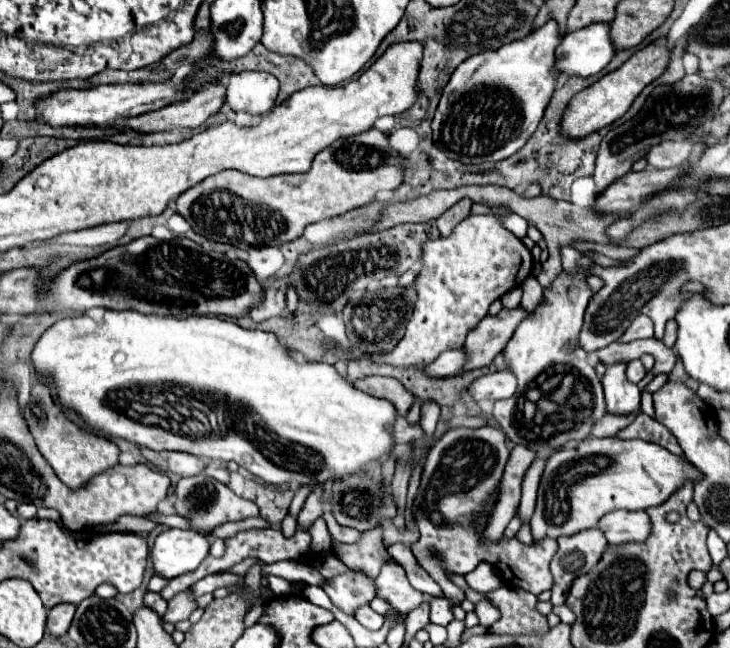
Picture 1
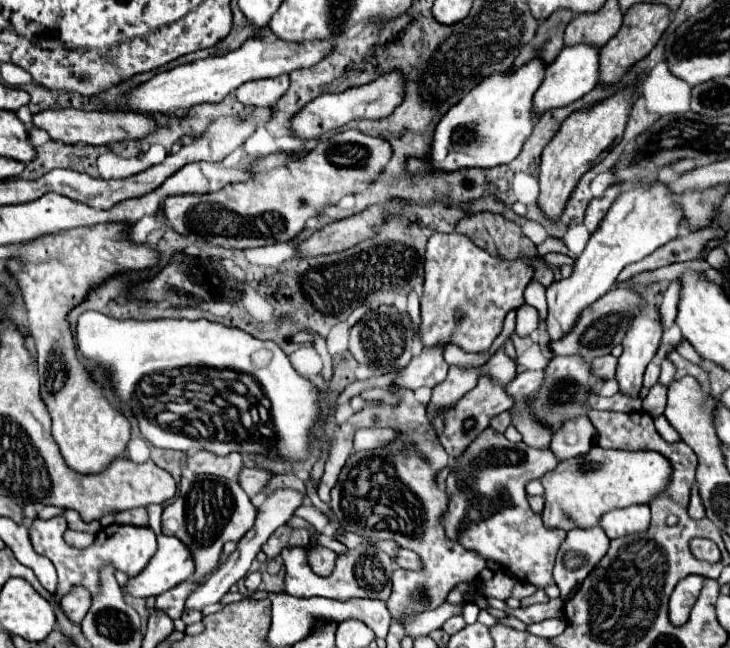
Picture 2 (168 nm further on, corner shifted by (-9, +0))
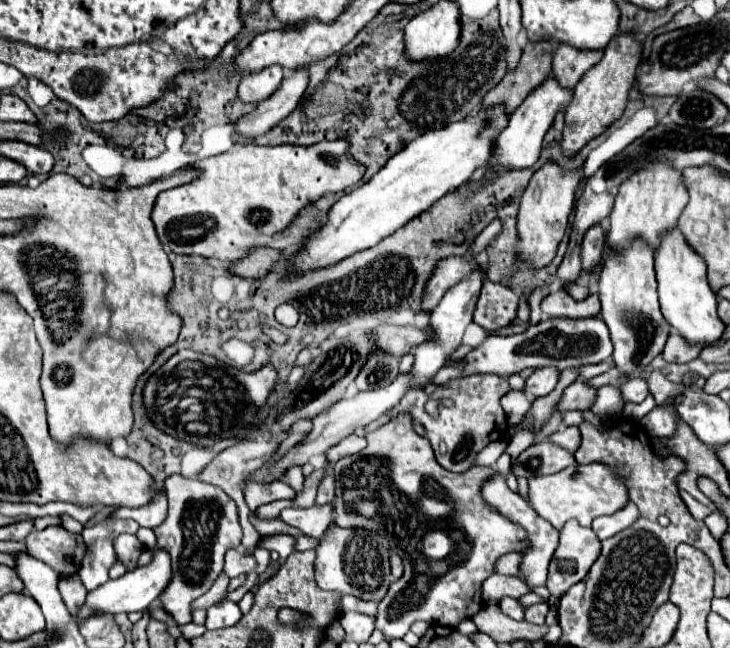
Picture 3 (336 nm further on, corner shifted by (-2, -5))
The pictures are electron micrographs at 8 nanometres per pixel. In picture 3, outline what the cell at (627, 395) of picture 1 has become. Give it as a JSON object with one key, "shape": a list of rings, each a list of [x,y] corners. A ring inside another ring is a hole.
{"shape":[[[630,240],[622,248],[622,256],[606,256],[606,268],[598,280],[600,290],[600,318],[610,330],[614,344],[614,364],[626,376],[638,376],[662,352],[670,334],[670,324],[660,312],[656,278],[654,278],[654,250],[646,240]]]}

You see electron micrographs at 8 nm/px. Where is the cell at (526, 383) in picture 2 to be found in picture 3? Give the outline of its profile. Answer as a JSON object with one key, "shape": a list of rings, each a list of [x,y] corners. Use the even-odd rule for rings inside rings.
{"shape":[[[546,366],[546,368],[538,368],[528,380],[526,380],[526,388],[524,392],[538,398],[538,396],[546,396],[550,394],[556,384],[558,384],[558,376],[560,376],[560,370],[554,368],[554,366]]]}

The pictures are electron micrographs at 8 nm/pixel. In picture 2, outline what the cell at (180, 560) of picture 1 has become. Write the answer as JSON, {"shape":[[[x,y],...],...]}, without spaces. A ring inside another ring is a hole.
{"shape":[[[159,535],[159,549],[149,565],[133,579],[125,589],[133,597],[151,597],[169,591],[171,587],[193,577],[193,555],[181,539],[173,535]]]}

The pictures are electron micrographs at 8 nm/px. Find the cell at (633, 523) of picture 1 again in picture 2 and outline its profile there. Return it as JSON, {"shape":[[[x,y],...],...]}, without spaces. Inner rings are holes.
{"shape":[[[631,505],[627,509],[613,509],[605,513],[599,525],[605,529],[609,539],[617,539],[621,535],[647,531],[649,521],[651,521],[649,505]]]}

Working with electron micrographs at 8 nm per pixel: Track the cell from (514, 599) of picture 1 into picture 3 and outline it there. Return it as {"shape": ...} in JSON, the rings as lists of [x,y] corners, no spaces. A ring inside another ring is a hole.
{"shape":[[[534,604],[526,608],[526,620],[534,624],[544,624],[546,614],[548,614],[548,604]]]}

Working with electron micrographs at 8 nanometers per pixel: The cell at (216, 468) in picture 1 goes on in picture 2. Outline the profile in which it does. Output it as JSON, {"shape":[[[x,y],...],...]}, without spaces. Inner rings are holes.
{"shape":[[[243,467],[243,469],[241,469],[241,475],[239,475],[239,485],[243,487],[243,491],[245,491],[249,497],[253,497],[253,495],[257,495],[257,493],[265,487],[265,483],[267,483],[269,477],[271,477],[269,471]]]}

